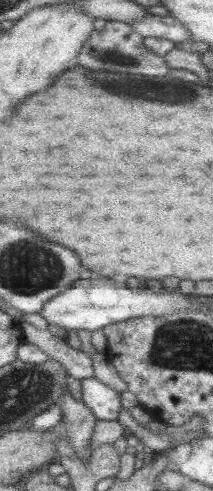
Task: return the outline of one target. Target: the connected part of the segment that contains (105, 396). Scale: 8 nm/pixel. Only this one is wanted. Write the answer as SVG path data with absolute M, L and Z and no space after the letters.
M91 376L81 380L81 392L81 402L87 404L100 420L118 420L123 409L118 391Z

